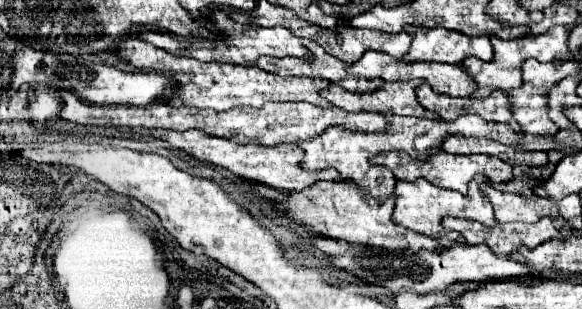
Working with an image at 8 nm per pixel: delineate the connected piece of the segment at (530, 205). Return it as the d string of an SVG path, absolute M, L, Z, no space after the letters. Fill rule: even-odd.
M482 183L482 191L488 195L498 223L510 223L510 221L534 223L536 221L536 201L534 199L526 199L514 193L502 193L494 189L490 183Z

